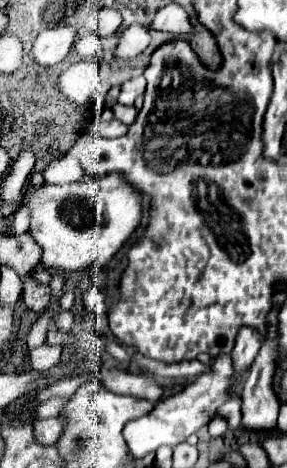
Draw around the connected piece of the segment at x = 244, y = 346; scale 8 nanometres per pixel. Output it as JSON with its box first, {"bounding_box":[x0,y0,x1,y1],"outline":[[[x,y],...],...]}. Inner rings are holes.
{"bounding_box":[231,327,263,375],"outline":[[[251,327],[239,329],[237,339],[235,339],[235,347],[233,347],[233,351],[231,351],[231,357],[233,357],[235,369],[237,369],[241,375],[251,367],[253,359],[257,357],[261,339],[263,339],[261,333],[255,333],[255,329],[251,329]]]}

